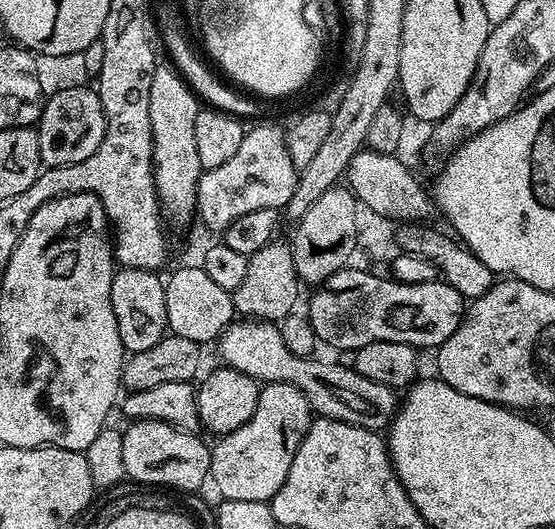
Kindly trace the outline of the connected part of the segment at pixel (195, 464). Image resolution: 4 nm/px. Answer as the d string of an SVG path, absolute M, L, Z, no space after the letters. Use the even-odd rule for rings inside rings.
M129 421L124 426L123 439L123 467L126 478L133 483L140 483L145 487L168 487L173 491L197 491L200 485L210 480L209 454L210 446L200 441L197 433L186 433L184 429L177 429L166 421Z

